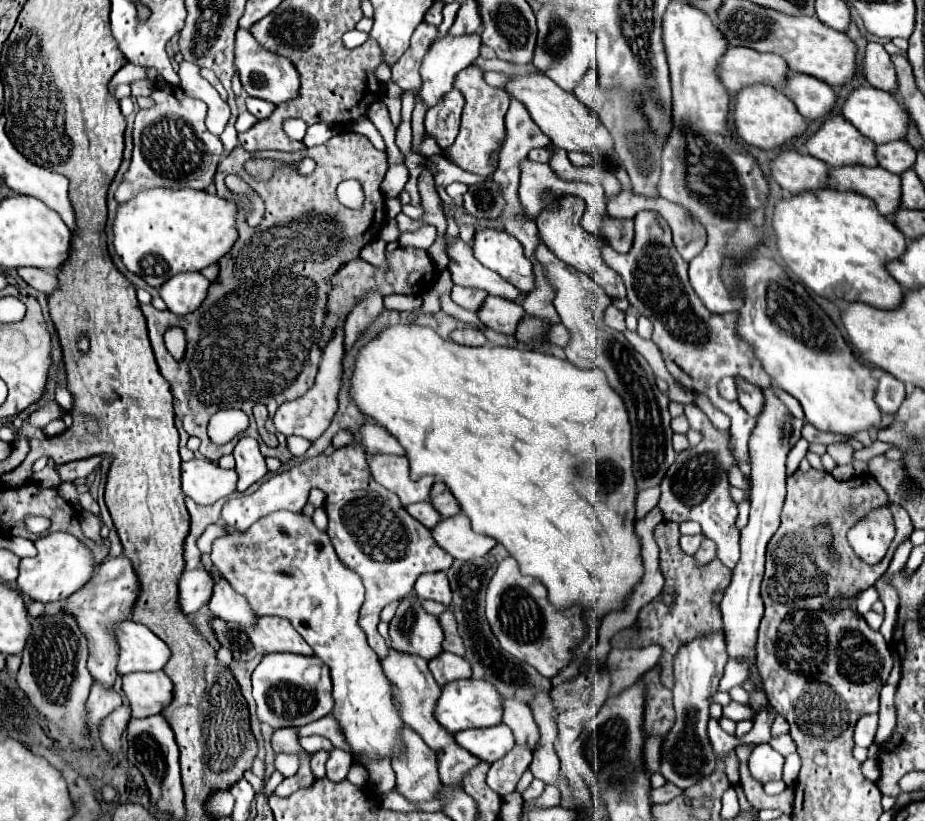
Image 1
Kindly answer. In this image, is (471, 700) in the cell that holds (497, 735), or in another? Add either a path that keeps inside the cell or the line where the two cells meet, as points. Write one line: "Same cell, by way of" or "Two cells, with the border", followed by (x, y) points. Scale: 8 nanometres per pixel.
Two cells, with the border (455, 735), (458, 732), (463, 732), (464, 730), (487, 728), (497, 726), (503, 723)

